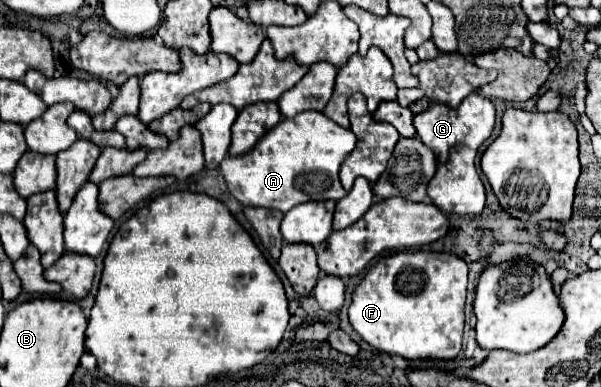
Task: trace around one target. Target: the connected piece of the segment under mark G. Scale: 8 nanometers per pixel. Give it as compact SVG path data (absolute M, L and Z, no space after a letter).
M467 95L457 109L447 109L445 105L433 103L427 111L415 115L415 131L417 137L435 153L437 171L429 181L427 195L433 205L437 205L443 213L457 215L479 215L485 205L485 187L475 169L477 149L487 141L495 127L495 105L479 95Z

